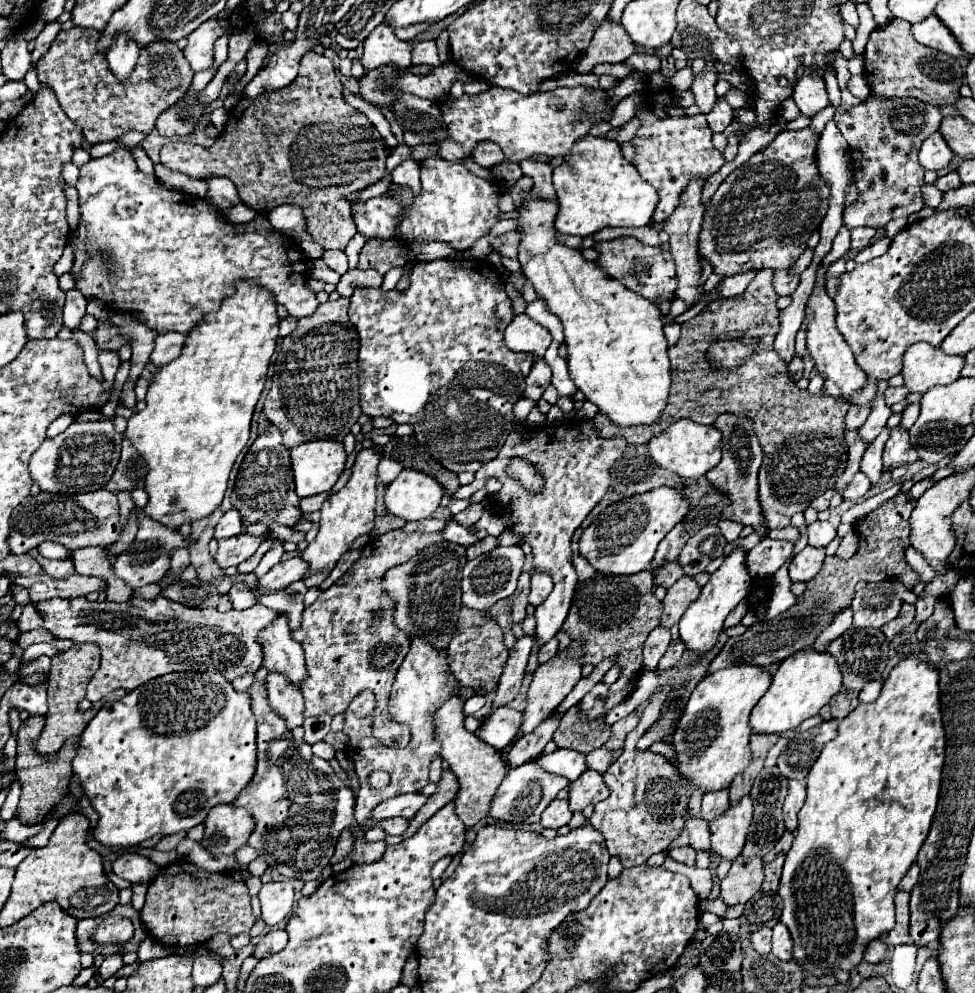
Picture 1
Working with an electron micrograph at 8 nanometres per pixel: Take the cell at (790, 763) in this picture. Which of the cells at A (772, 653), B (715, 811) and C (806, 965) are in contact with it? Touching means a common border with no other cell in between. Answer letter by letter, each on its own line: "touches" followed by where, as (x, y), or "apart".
A: apart
B: apart
C: touches (821, 749)

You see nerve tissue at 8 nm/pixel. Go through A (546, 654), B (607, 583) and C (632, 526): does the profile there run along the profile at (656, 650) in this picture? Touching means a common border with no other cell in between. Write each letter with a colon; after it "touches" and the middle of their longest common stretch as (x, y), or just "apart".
A: apart
B: touches (643, 643)
C: apart

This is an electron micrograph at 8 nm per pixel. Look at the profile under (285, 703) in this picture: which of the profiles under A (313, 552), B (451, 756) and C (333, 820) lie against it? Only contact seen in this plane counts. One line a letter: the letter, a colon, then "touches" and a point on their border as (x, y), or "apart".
A: apart
B: apart
C: touches (272, 709)

